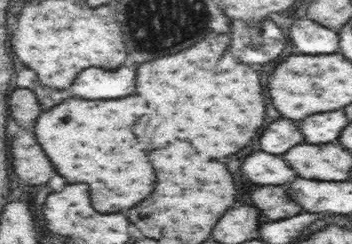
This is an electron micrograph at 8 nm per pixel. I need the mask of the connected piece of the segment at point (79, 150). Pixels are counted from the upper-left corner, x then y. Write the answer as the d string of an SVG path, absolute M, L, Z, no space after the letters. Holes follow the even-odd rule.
M139 95L109 99L109 101L87 101L87 99L67 99L55 105L51 111L39 115L35 125L35 135L43 151L49 155L57 173L71 179L71 183L87 183L91 193L93 209L99 213L117 213L119 209L133 207L147 199L155 187L155 171L145 155L145 151L127 147L119 143L117 149L101 145L101 137L109 137L111 129L131 129L141 117L145 101ZM119 157L131 157L129 167L113 167Z

